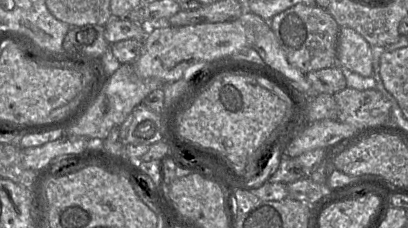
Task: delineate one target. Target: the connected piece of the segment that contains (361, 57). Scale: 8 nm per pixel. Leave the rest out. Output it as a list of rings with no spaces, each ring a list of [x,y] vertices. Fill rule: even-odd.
[[[350,27],[339,29],[337,63],[363,77],[373,75],[371,46]]]

